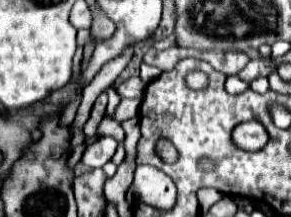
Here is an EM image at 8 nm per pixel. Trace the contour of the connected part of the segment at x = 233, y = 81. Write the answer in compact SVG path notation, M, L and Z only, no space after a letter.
M227 77L227 81L225 81L225 89L227 89L227 93L231 93L231 95L243 93L247 87L249 87L249 85L247 85L245 81L241 81L239 77Z

